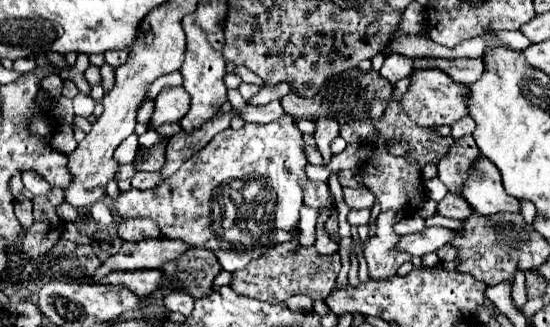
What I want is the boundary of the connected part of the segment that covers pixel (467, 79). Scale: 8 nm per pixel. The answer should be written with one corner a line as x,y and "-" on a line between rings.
416,59
416,69
432,69
438,67
444,73
448,73
456,83
470,85
472,81
480,79
480,73
484,71
484,65
480,65
480,59

